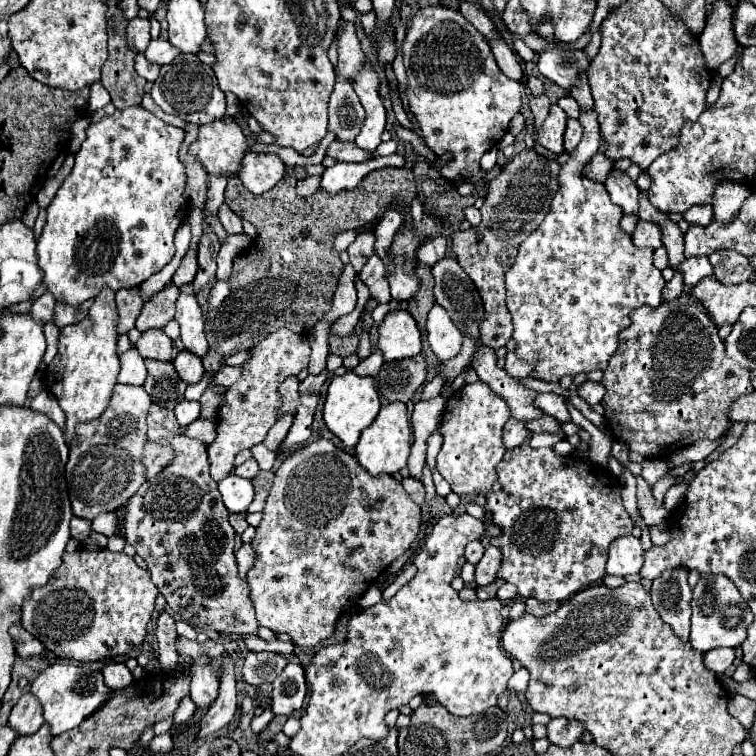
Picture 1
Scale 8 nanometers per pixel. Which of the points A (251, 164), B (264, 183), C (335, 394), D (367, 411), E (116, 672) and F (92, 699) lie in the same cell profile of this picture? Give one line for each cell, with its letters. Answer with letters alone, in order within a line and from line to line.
A B
C D
E
F

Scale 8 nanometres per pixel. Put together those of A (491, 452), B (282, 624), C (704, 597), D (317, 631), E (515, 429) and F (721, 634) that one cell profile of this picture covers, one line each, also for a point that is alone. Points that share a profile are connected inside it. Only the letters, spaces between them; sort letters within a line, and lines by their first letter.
A
B D
C F
E

